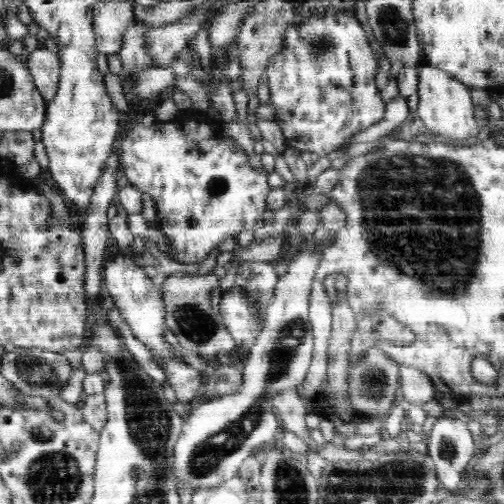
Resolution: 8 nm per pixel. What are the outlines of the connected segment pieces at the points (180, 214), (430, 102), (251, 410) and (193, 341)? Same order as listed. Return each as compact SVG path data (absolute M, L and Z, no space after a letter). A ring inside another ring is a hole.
M160 122L148 127L138 124L123 138L120 162L128 184L154 199L156 219L152 224L168 239L171 259L176 262L201 263L227 238L236 238L243 230L254 230L258 217L267 210L266 196L270 194L268 176L256 172L248 164L248 156L242 150L234 152L222 136L204 134L204 128L178 130L172 122Z
M428 64L418 68L418 106L417 116L420 117L429 132L437 139L454 138L466 140L478 134L480 124L474 117L474 104L472 103L471 89L463 82L455 79L450 73Z
M301 252L289 261L288 270L277 281L274 296L265 310L262 330L258 334L257 342L251 349L251 354L242 364L244 382L236 392L216 397L200 403L192 408L184 417L185 423L180 438L174 448L174 466L176 490L179 480L185 481L193 490L198 488L218 488L228 482L240 468L243 460L253 454L254 448L279 438L281 422L270 398L277 392L292 389L303 384L313 357L313 332L309 321L309 300L312 282L315 280L316 270L320 265L323 252Z
M174 273L162 278L160 292L165 302L166 326L176 335L180 349L196 352L209 363L220 352L230 352L236 349L227 326L217 313L216 298L221 278L216 274L205 276L190 276Z

